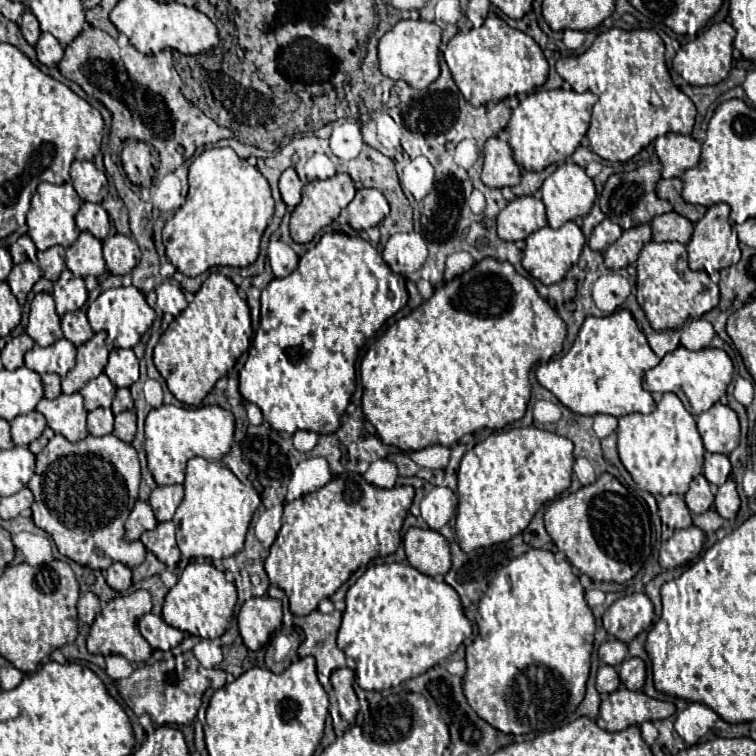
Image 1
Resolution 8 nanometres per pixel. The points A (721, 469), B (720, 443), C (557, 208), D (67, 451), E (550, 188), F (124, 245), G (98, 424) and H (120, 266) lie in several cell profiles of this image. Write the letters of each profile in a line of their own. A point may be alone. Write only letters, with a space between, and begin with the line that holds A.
A
B
C E
D
F H
G

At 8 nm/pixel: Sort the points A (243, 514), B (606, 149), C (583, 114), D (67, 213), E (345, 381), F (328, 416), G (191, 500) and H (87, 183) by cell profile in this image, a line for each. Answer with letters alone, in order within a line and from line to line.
A G
B
C
D
E F
H

